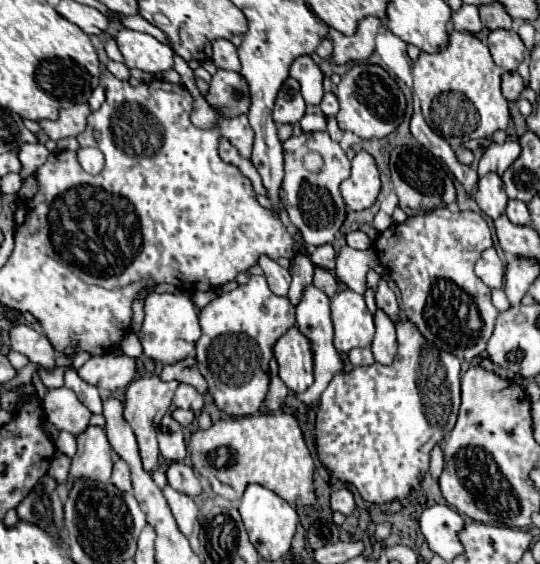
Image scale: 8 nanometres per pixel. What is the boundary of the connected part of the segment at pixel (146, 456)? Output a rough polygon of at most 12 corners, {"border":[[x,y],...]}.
{"border":[[159,376],[129,384],[125,420],[143,468],[159,460],[155,422],[171,408],[179,382]]}

